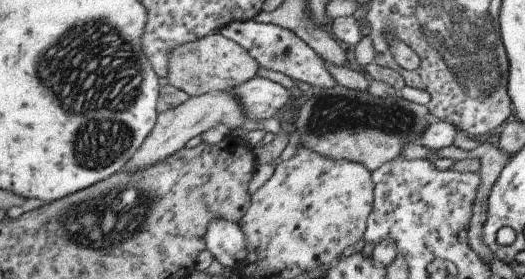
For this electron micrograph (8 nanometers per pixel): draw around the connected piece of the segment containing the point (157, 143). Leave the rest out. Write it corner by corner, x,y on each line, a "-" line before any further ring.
231,89
226,92
206,92
199,96
189,97
179,106
162,113
160,112
157,115
154,127
142,140
138,149
130,156
130,159
123,165
121,171
131,174
156,165
169,155
176,153
194,135
200,135
218,124
224,124
229,129
233,129
233,127
240,125
244,120
246,119
243,115
243,108
239,105

